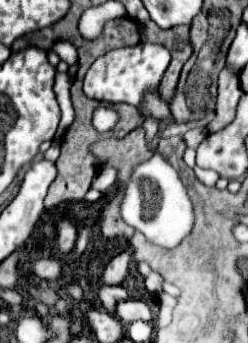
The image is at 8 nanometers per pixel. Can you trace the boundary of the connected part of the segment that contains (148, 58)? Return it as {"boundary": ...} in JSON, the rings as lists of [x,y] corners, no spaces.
{"boundary":[[[138,43],[134,47],[112,49],[98,57],[84,77],[84,93],[104,103],[130,103],[140,109],[144,93],[152,93],[160,85],[160,79],[170,63],[170,51],[154,43]]]}

